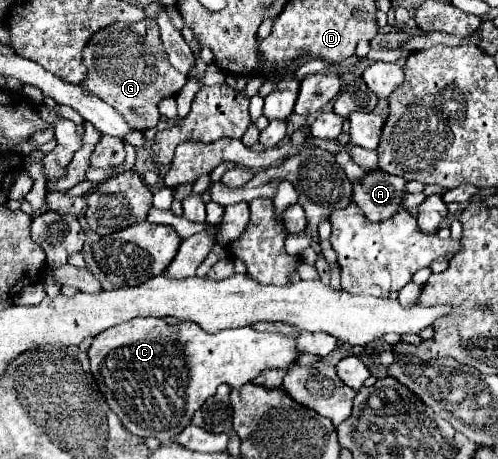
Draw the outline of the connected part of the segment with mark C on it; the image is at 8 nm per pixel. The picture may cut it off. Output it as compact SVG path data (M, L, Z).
M133 318L125 324L113 326L101 332L89 348L95 382L99 384L99 390L103 392L111 410L121 418L123 426L135 436L153 436L161 442L175 440L177 434L191 422L193 412L199 410L203 402L215 394L219 384L239 388L257 378L263 370L287 370L289 366L297 364L299 356L297 336L293 334L255 332L250 326L207 334L193 322L167 324L159 322L157 318Z

